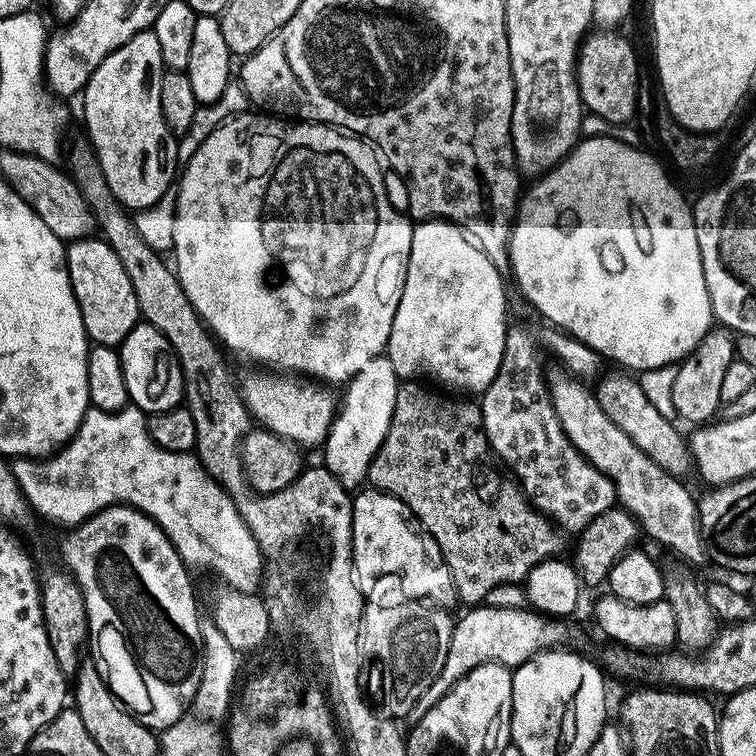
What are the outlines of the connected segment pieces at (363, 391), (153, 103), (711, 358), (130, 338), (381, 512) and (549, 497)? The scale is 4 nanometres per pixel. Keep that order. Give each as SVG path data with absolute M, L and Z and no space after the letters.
M387 355L374 358L374 362L369 362L347 381L343 389L344 396L342 392L342 399L338 404L336 418L328 432L328 439L322 445L323 467L328 468L330 474L334 474L338 482L342 482L344 488L356 490L367 481L370 462L374 454L378 454L390 430L390 418L394 414L394 402L399 389L396 371Z
M152 30L140 32L97 66L94 74L90 74L88 85L82 93L84 124L88 127L86 139L102 166L102 174L114 198L129 210L149 208L157 204L162 194L166 194L173 187L178 176L178 140L162 118L162 106L158 98L160 77L165 71L158 38Z
M716 326L704 335L702 342L689 356L680 361L674 381L673 402L681 421L685 420L691 426L703 426L719 413L726 366L730 366L733 358L733 333L723 326Z
M141 322L126 334L118 346L122 374L126 378L126 390L129 401L141 408L145 414L181 407L184 399L184 379L178 358L166 342L164 335L154 326Z
M357 491L352 501L352 567L359 583L367 586L371 580L376 580L379 576L397 576L405 594L408 595L405 597L423 598L445 610L451 609L451 604L456 604L458 600L454 578L434 538L413 523L407 506L397 496L392 496L389 492L364 491Z
M509 327L502 354L502 366L498 366L494 382L490 382L479 401L480 413L484 416L484 433L495 459L511 473L529 502L557 528L568 534L578 534L586 526L590 526L590 522L594 522L598 514L614 507L617 503L616 487L609 476L595 468L572 445L570 438L566 438L558 422L558 414L554 414L545 376L546 364L540 361L539 352L540 344L530 329Z

